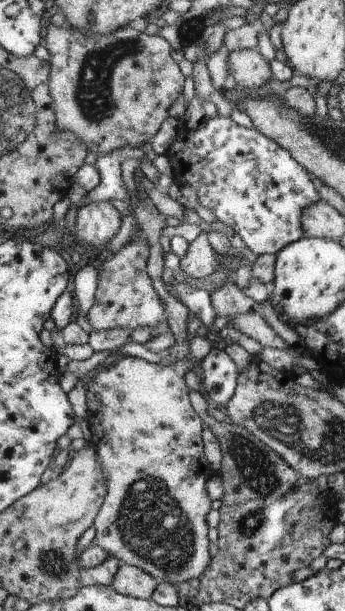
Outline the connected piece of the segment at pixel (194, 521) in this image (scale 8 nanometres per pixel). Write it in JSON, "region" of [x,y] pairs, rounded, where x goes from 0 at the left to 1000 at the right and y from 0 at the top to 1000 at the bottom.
{"region":[[[594,552],[557,553],[548,561],[548,581],[539,588],[499,589],[490,597],[449,596],[400,584],[354,583],[333,592],[319,594],[313,601],[284,602],[278,612],[255,624],[252,653],[255,661],[255,687],[264,699],[272,699],[275,720],[270,727],[281,733],[284,751],[299,761],[307,781],[313,782],[313,810],[304,813],[301,830],[293,833],[290,843],[272,854],[278,863],[278,885],[284,892],[304,899],[319,910],[348,915],[351,921],[386,925],[406,931],[423,933],[423,938],[455,946],[458,954],[490,951],[510,964],[528,951],[586,944],[594,931],[609,921],[609,889],[603,889],[603,859],[597,859],[597,840],[609,836],[609,813],[597,807],[597,771],[603,771],[603,753],[591,745],[591,725],[586,725],[586,699],[580,699],[580,682],[568,679],[568,673],[551,663],[545,643],[545,630],[533,627],[533,614],[539,607],[551,607],[562,597],[574,597],[614,571],[612,561]]]}

